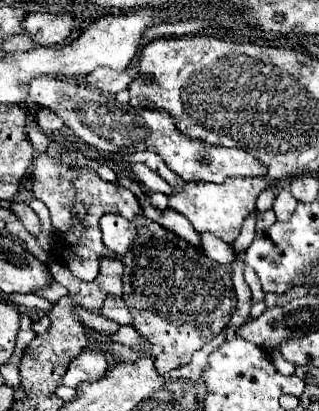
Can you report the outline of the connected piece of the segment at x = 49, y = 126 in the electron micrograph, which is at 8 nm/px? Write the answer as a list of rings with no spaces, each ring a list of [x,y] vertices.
[[[39,109],[35,121],[45,133],[53,133],[53,131],[59,131],[63,127],[63,121],[53,111],[47,111],[47,109]]]

